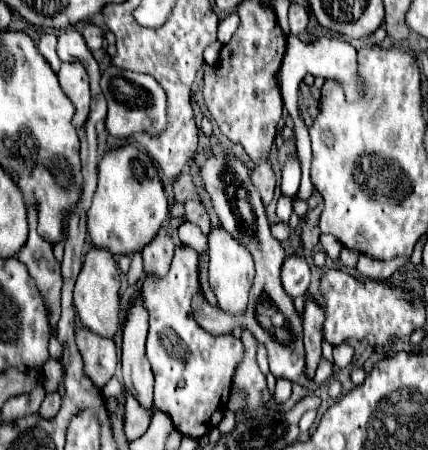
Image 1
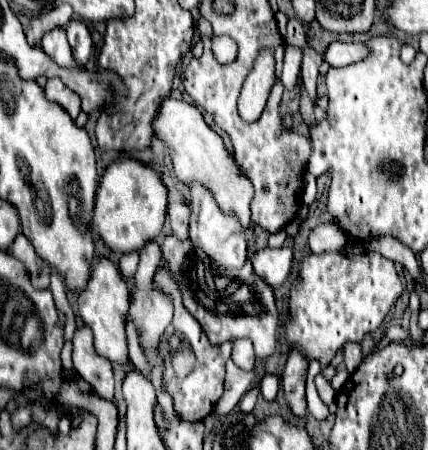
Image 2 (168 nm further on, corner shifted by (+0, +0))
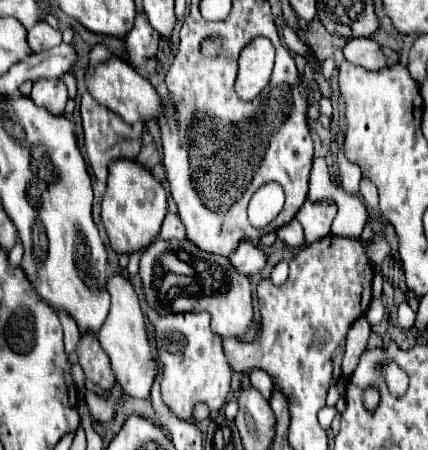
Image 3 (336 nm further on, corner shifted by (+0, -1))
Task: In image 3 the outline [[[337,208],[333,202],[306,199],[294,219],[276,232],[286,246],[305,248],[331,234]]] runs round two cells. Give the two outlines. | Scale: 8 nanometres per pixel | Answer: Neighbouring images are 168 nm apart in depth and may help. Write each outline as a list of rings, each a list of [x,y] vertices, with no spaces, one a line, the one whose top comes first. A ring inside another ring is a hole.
[[[306,199],[294,219],[301,224],[306,245],[311,245],[331,234],[333,218],[337,208],[333,202]]]
[[[296,219],[289,221],[286,225],[282,225],[276,234],[278,239],[283,241],[283,243],[290,248],[305,248],[306,246],[303,229],[301,228],[301,224],[298,223]]]

